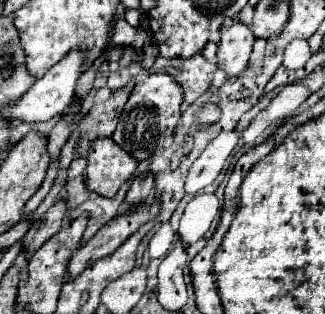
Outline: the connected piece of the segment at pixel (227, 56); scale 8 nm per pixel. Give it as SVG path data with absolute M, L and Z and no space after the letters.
M233 19L223 27L217 49L217 65L225 71L227 77L237 77L247 69L253 41L255 37L247 23Z

